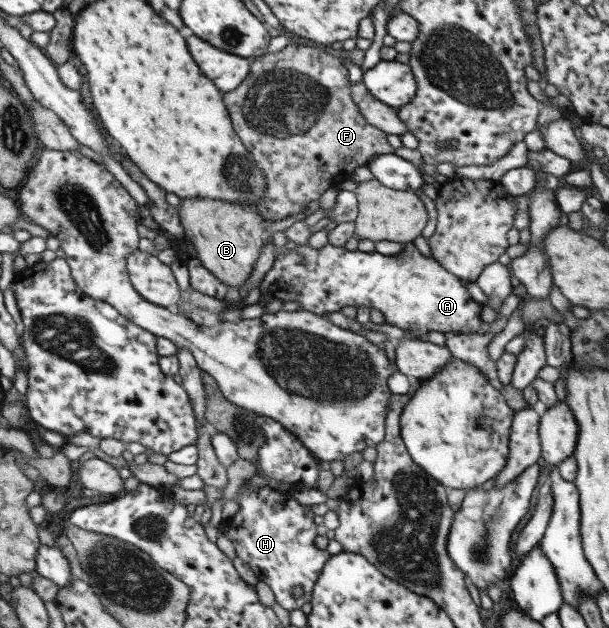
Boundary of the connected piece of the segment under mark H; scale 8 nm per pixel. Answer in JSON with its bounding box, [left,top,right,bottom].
[223,480,329,610]

